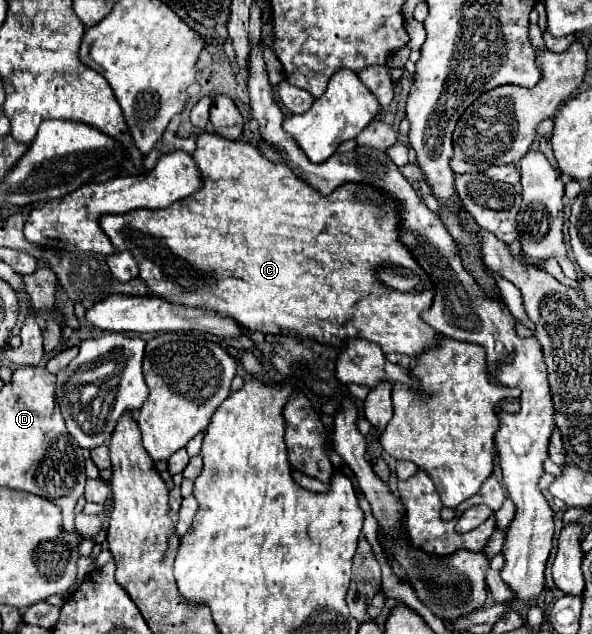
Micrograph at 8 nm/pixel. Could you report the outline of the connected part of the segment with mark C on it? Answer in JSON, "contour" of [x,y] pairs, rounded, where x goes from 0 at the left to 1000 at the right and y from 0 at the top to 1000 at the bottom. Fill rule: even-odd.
{"contour":[[[365,210],[331,213],[331,235],[324,238],[324,251],[328,251],[328,257],[338,270],[338,279],[341,279],[341,298],[338,301],[318,308],[311,317],[291,320],[280,330],[226,330],[226,333],[206,336],[206,339],[172,339],[169,342],[172,364],[182,371],[182,377],[189,380],[189,386],[196,393],[220,393],[220,399],[233,412],[236,440],[243,440],[247,453],[264,468],[277,468],[280,475],[291,475],[301,481],[307,478],[318,484],[338,481],[345,487],[365,487],[368,494],[395,500],[412,519],[422,519],[422,522],[443,522],[443,525],[466,525],[466,522],[470,525],[493,525],[497,522],[507,532],[524,532],[524,535],[530,535],[537,541],[551,541],[551,544],[574,544],[588,532],[615,532],[615,535],[642,544],[642,550],[649,557],[686,557],[693,563],[736,544],[740,525],[730,522],[726,513],[720,513],[709,503],[709,494],[720,491],[723,481],[730,478],[730,446],[723,443],[723,434],[709,424],[709,418],[703,418],[703,412],[696,409],[689,393],[682,393],[682,386],[676,386],[669,380],[676,342],[672,342],[672,330],[669,330],[666,317],[655,314],[652,304],[642,304],[639,298],[628,298],[622,292],[584,289],[557,308],[541,308],[517,285],[503,282],[483,260],[459,257],[459,254],[446,251],[426,226],[385,222]],[[645,421],[669,421],[676,427],[672,434],[682,434],[686,440],[693,437],[693,443],[703,443],[703,456],[676,459],[676,456],[659,453],[655,446],[649,446],[642,440]]]}

